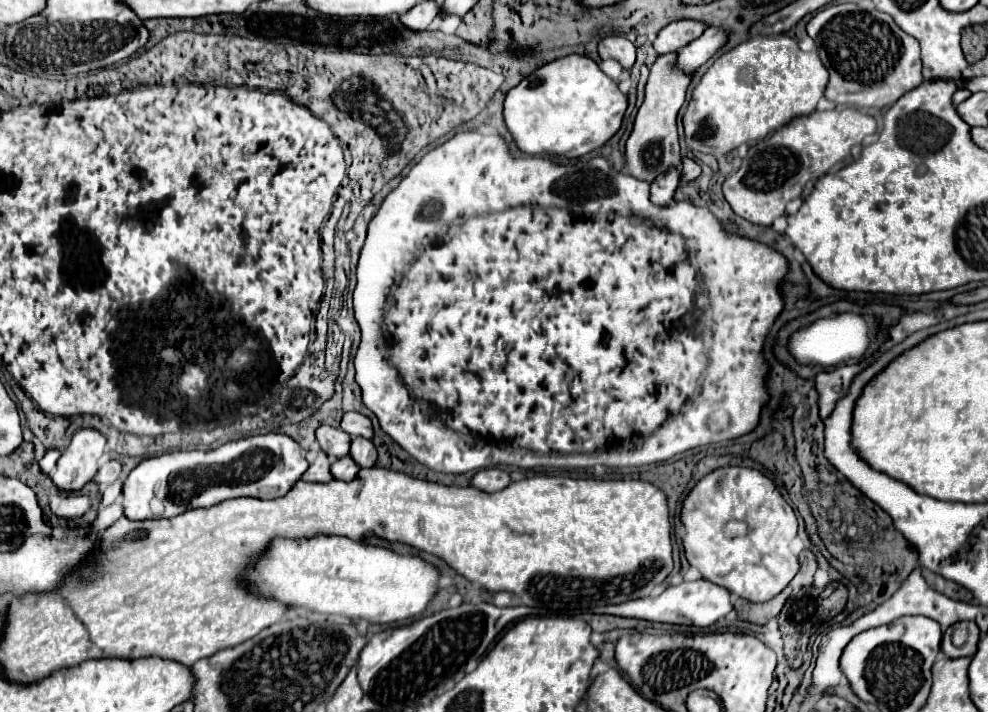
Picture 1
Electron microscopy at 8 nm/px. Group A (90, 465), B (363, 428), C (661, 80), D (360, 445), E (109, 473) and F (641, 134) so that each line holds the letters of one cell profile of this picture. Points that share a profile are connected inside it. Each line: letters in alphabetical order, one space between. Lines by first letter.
A
B
C F
D
E

